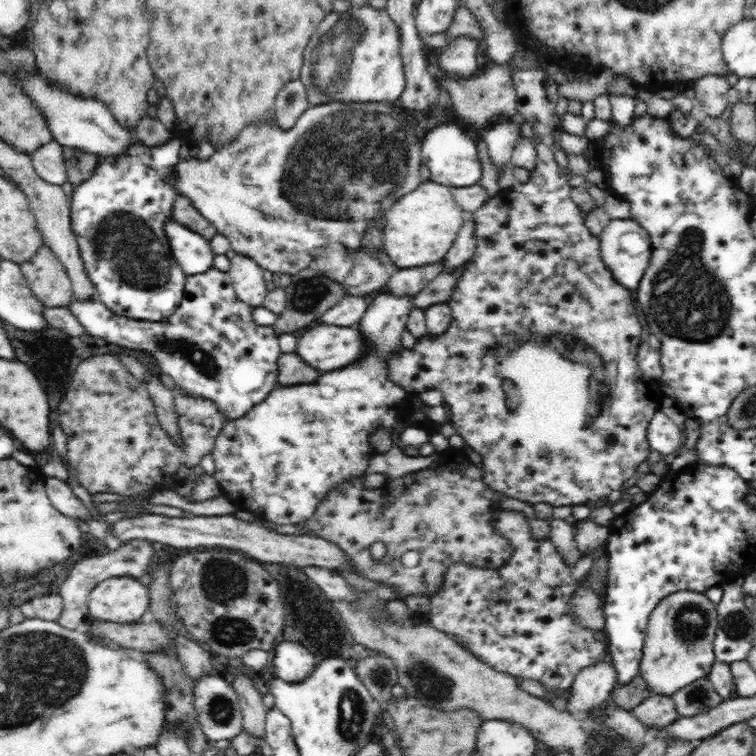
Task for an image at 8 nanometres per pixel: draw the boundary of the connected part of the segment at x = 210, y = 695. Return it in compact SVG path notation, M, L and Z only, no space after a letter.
M206 675L193 683L193 705L199 725L208 742L228 740L229 742L244 731L243 716L239 698L231 683L226 682L222 675Z

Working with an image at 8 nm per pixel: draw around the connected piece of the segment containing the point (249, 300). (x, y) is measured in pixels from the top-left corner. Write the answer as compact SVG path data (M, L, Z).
M236 254L230 262L231 267L227 273L232 279L236 296L250 306L262 307L268 290L261 266L243 254Z

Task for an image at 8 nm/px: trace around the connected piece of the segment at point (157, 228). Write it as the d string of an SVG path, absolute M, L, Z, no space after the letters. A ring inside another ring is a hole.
M136 138L135 144L122 156L99 157L91 176L80 184L73 185L70 202L71 230L79 243L88 276L96 286L96 298L103 302L114 315L129 319L152 322L164 321L171 316L183 300L186 273L172 257L172 250L165 234L165 223L173 219L174 201L180 195L172 190L172 166L180 162L180 145L170 142L164 146L144 146Z

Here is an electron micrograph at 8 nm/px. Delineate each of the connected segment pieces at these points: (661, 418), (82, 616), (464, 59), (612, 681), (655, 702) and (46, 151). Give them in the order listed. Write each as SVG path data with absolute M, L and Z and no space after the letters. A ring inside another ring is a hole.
M661 410L654 413L647 428L647 438L651 451L669 455L680 444L678 426Z
M134 539L123 543L117 549L102 550L100 556L92 556L92 558L84 558L80 562L74 564L74 568L70 570L70 576L64 580L64 584L60 586L60 596L64 602L62 614L60 618L56 618L56 622L60 626L67 627L68 630L74 630L82 623L86 623L88 618L88 606L84 606L84 598L88 598L88 592L92 591L96 582L104 582L105 579L114 577L130 576L134 579L145 580L148 576L148 566L152 562L154 556L154 548L152 543L144 539Z
M468 36L450 38L440 54L440 68L444 74L468 79L478 68L478 43Z
M600 661L595 665L588 666L580 670L571 686L571 697L565 707L565 710L575 716L588 716L588 710L609 700L609 693L617 684L617 670L611 662Z
M651 694L632 710L633 715L646 727L666 727L681 717L671 697Z
M50 141L48 144L36 149L31 157L36 172L46 182L61 186L67 181L62 145L59 142Z

